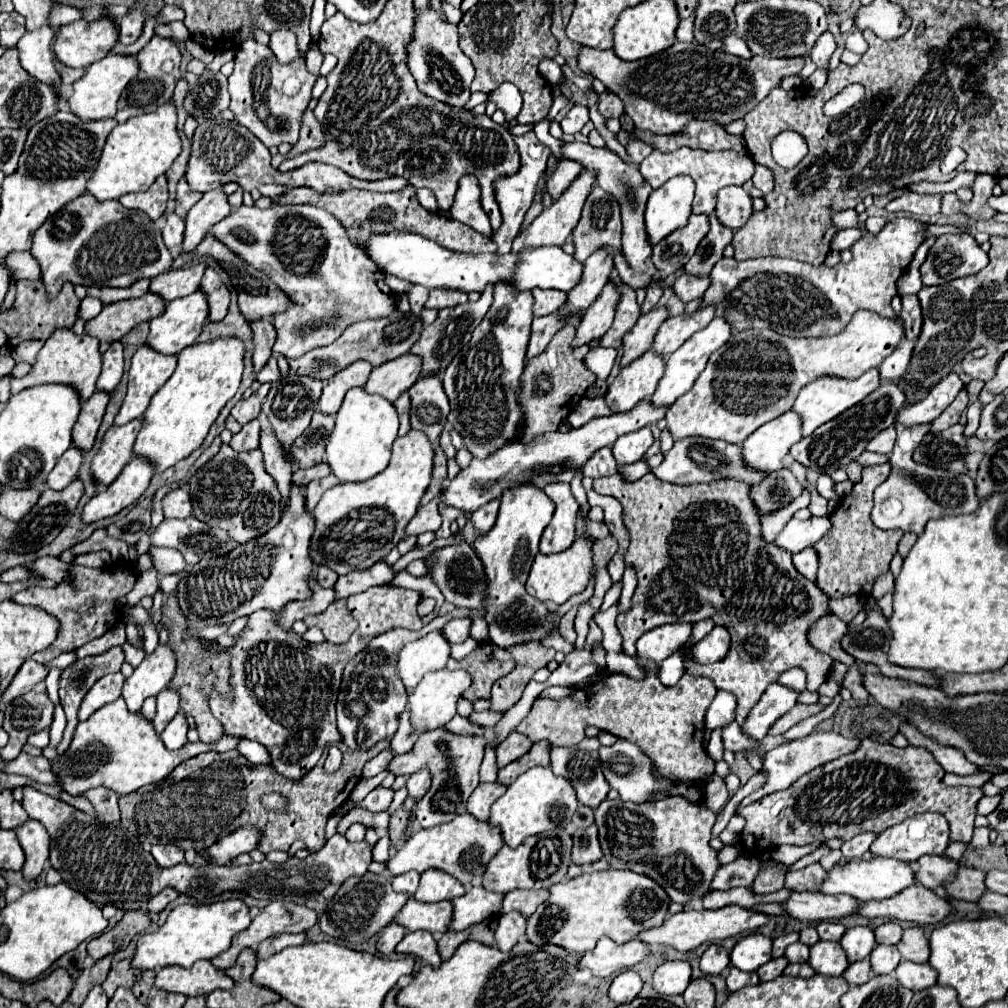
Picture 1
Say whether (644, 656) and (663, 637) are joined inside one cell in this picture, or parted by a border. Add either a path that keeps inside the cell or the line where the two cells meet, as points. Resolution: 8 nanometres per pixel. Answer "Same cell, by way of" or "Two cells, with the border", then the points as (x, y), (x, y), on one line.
Same cell, by way of (664, 640)

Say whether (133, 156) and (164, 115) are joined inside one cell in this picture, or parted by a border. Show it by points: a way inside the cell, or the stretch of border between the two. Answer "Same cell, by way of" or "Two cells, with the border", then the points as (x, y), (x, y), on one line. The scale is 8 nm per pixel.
Same cell, by way of (134, 156), (157, 128)

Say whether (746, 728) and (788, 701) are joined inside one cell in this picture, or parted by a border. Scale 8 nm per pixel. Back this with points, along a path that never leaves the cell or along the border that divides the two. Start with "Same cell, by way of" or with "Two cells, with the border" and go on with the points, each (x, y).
Same cell, by way of (767, 718)

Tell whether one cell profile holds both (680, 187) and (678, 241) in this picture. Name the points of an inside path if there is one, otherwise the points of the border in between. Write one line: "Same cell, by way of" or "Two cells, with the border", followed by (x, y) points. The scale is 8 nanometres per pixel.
Two cells, with the border (652, 247), (659, 244), (663, 238), (670, 236), (671, 232), (687, 227), (692, 214)

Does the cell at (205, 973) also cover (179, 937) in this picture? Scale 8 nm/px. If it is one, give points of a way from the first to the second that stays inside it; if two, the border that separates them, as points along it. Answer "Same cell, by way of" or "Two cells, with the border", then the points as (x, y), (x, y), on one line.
Two cells, with the border (156, 971), (174, 965), (183, 968), (191, 968), (191, 966), (195, 962), (197, 962), (197, 960), (207, 959), (210, 961)

